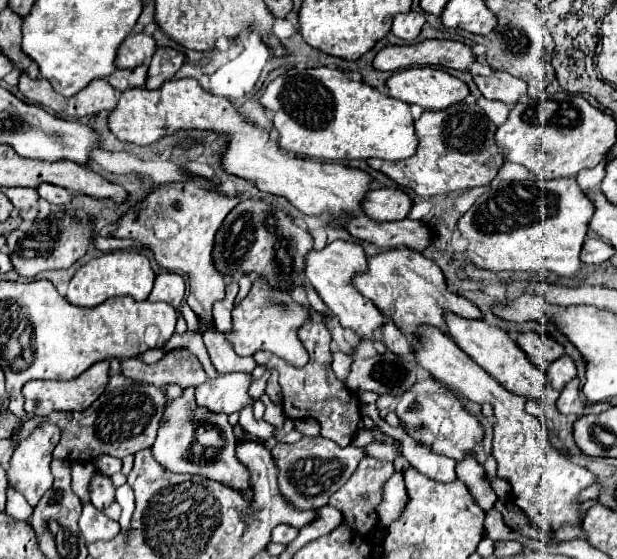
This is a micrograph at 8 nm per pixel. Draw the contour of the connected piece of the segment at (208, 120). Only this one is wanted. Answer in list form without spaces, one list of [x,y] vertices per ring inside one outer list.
[[[172,79],[156,91],[148,91],[144,87],[128,89],[120,95],[120,101],[110,113],[108,123],[110,131],[120,141],[134,145],[156,143],[158,139],[180,129],[202,129],[226,135],[228,149],[222,155],[222,169],[226,173],[252,181],[252,185],[264,193],[286,197],[298,211],[308,215],[318,215],[324,211],[332,215],[356,215],[372,183],[372,177],[360,169],[344,167],[340,163],[300,159],[282,151],[266,129],[244,117],[228,99],[204,91],[196,79]]]

